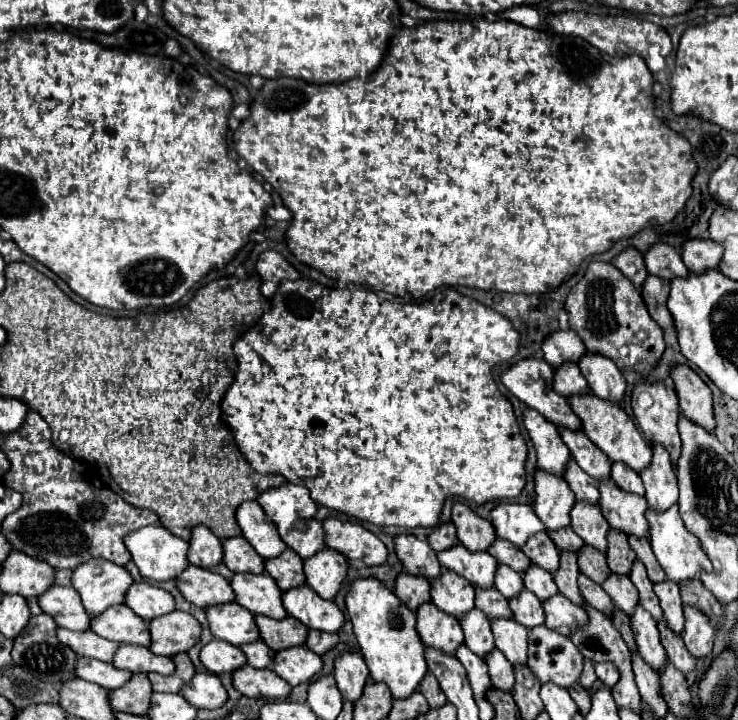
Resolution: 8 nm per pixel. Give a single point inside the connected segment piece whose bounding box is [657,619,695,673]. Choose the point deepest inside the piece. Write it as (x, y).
(676, 651)

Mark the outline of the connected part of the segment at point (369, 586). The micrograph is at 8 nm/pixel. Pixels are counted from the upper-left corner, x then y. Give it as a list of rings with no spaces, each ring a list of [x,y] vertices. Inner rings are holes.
[[[375,577],[355,579],[345,595],[345,607],[353,623],[353,633],[361,647],[361,655],[367,663],[369,677],[373,681],[383,681],[391,689],[393,697],[399,699],[417,691],[419,681],[427,673],[427,663],[425,645],[415,631],[415,613]]]

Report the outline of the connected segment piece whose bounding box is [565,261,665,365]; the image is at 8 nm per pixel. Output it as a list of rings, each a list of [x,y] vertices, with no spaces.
[[[591,261],[587,265],[583,277],[567,295],[565,311],[569,315],[569,327],[577,331],[587,351],[601,353],[617,361],[617,365],[621,365],[619,353],[617,353],[619,347],[627,343],[635,343],[639,331],[641,335],[645,335],[645,349],[653,351],[657,357],[661,357],[665,351],[663,331],[647,313],[641,291],[617,267],[609,263]]]

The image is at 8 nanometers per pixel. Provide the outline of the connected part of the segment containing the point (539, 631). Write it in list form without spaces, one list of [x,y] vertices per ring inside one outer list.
[[[539,625],[529,629],[527,667],[539,677],[541,683],[553,681],[567,689],[583,671],[583,655],[569,637]]]

